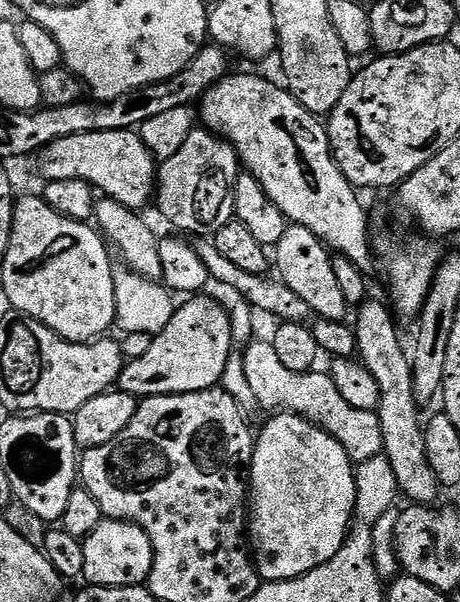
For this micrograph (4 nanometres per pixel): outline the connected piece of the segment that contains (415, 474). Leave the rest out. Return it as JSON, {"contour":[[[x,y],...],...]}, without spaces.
{"contour":[[[368,297],[358,304],[359,316],[353,320],[358,354],[363,355],[362,366],[373,373],[379,386],[377,414],[383,434],[383,454],[393,465],[393,473],[397,473],[399,490],[404,496],[408,495],[411,498],[408,500],[412,504],[431,505],[436,502],[435,498],[438,497],[439,491],[441,492],[441,484],[427,456],[425,419],[424,416],[419,416],[421,404],[415,398],[413,359],[408,352],[407,355],[403,352],[403,343],[399,340],[399,327],[395,324],[396,316],[388,304],[387,307],[374,297]]]}

